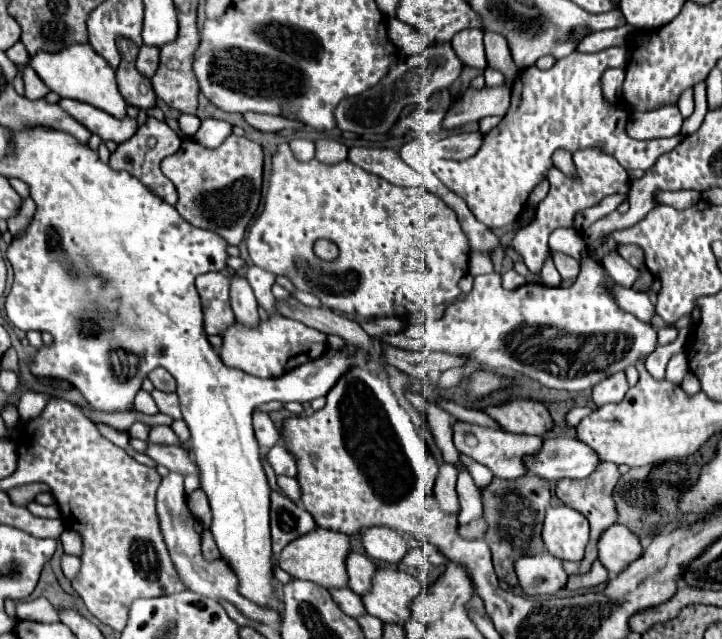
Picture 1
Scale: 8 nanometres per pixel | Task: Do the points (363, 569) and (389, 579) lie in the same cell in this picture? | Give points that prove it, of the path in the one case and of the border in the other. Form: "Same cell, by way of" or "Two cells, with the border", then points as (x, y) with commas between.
Two cells, with the border (362, 596), (363, 594), (369, 592), (369, 590), (372, 588), (373, 578), (376, 576), (377, 570), (379, 568)

